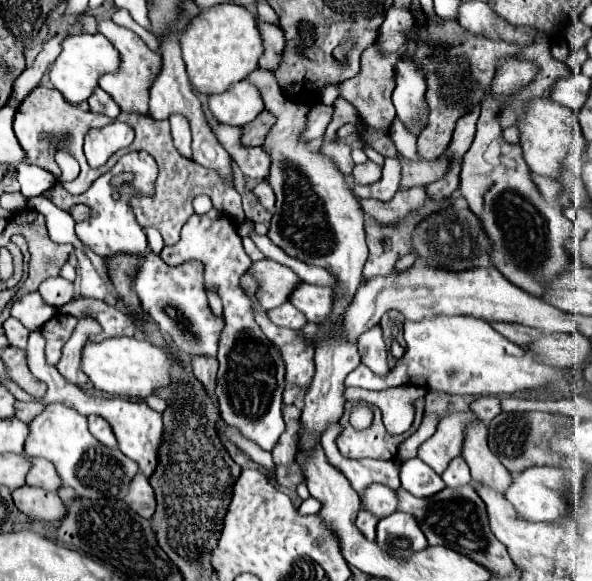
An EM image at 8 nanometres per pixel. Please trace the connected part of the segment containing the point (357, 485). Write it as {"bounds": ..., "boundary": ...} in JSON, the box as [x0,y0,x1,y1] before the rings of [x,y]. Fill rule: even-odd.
{"bounds":[320,422,400,492],"boundary":[[[338,422],[330,424],[326,428],[326,432],[322,434],[320,442],[322,448],[328,456],[328,460],[350,480],[352,488],[356,492],[364,492],[370,484],[384,484],[388,488],[400,488],[400,480],[398,480],[398,470],[400,470],[400,462],[398,460],[377,460],[377,459],[362,459],[346,460],[336,444],[334,444],[334,430],[338,430]]]}

